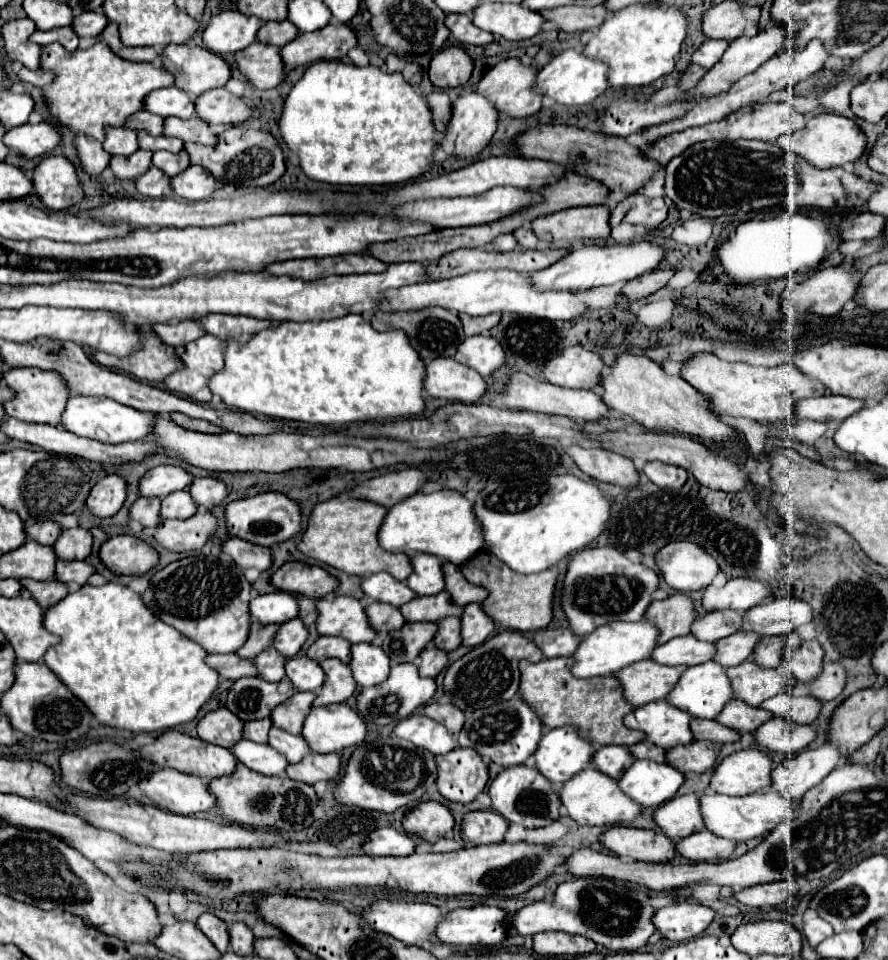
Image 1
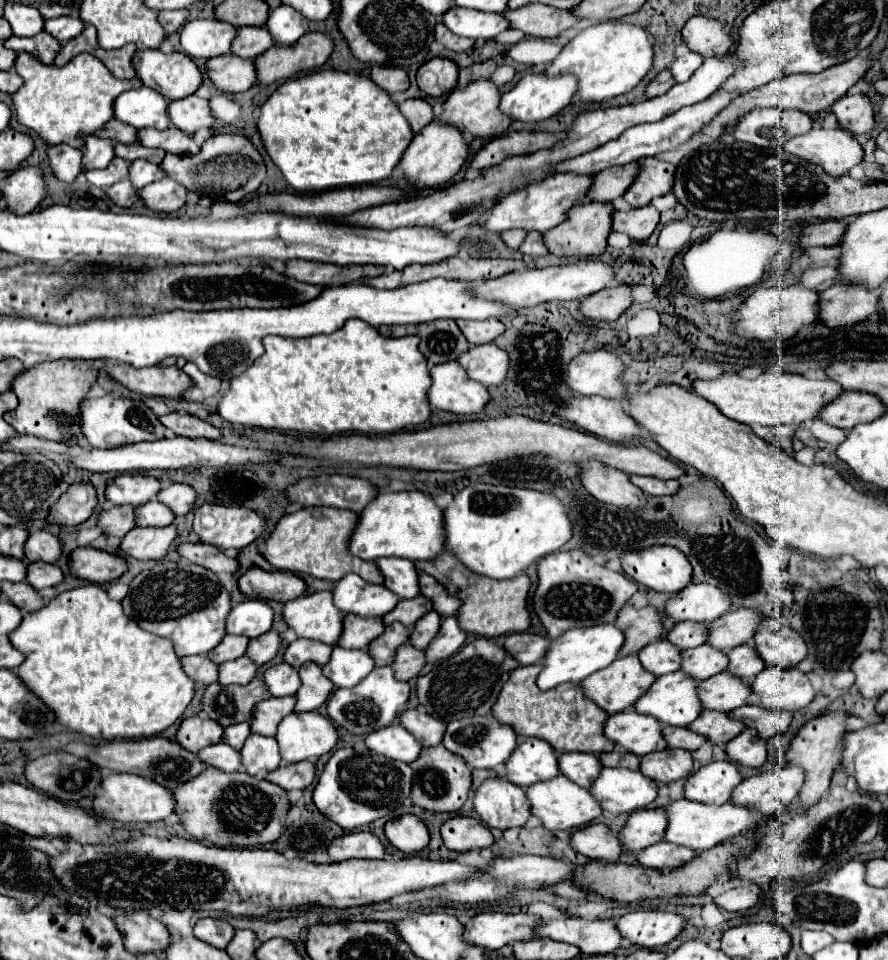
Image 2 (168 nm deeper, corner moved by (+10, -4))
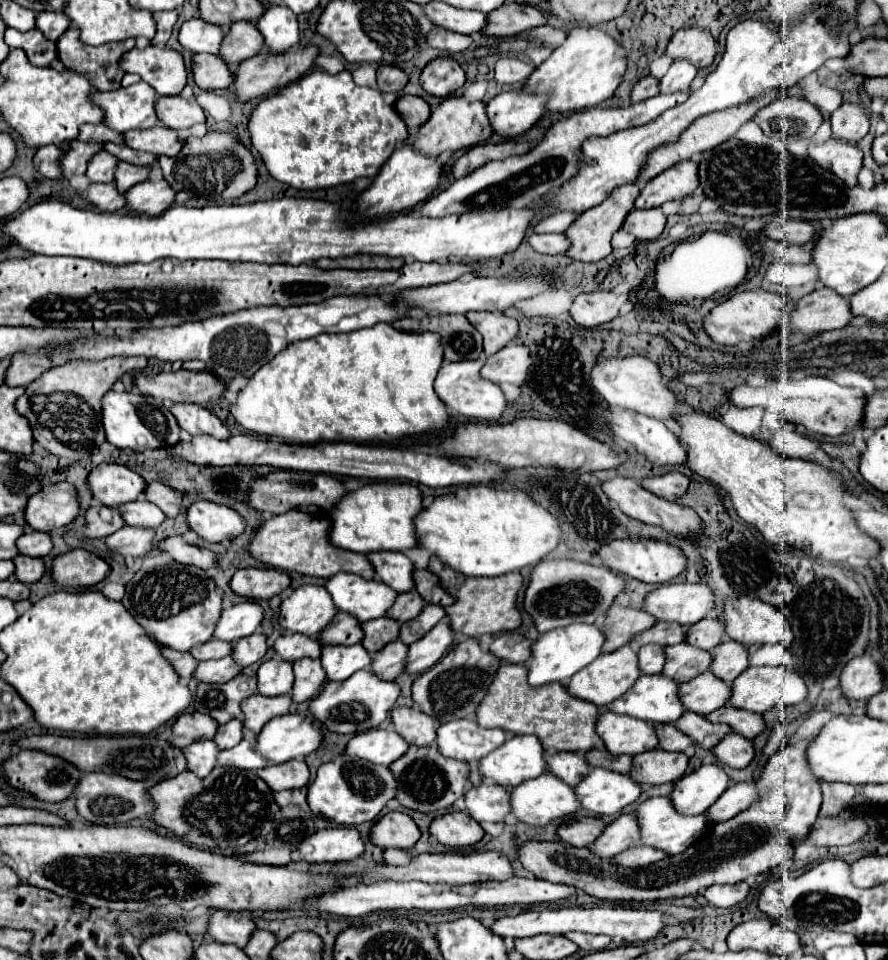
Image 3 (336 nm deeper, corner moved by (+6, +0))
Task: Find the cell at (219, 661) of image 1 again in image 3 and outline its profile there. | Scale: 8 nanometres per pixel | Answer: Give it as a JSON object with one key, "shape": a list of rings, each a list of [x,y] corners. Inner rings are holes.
{"shape":[[[160,646],[160,652],[162,656],[172,664],[172,668],[176,670],[176,674],[186,682],[192,678],[192,672],[196,668],[196,660],[188,654],[188,652],[178,652],[178,650],[170,650],[166,646]]]}

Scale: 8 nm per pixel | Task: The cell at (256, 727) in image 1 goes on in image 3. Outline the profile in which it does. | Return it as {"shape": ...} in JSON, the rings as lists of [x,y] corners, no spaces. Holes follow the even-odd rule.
{"shape":[[[230,720],[222,726],[218,726],[218,732],[214,736],[214,742],[218,748],[234,748],[242,740],[242,722],[240,720]]]}

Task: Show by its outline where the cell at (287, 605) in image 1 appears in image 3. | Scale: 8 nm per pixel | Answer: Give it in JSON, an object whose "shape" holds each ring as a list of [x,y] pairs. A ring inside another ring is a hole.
{"shape":[[[240,602],[230,608],[226,608],[216,624],[214,638],[236,642],[238,638],[250,636],[258,630],[260,622],[264,618],[262,608],[256,602]]]}

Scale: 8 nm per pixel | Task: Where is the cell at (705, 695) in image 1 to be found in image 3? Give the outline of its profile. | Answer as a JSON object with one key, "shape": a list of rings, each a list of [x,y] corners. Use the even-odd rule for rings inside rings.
{"shape":[[[662,674],[640,676],[624,696],[606,708],[608,712],[662,724],[678,720],[684,712],[684,704],[678,698],[678,684]]]}

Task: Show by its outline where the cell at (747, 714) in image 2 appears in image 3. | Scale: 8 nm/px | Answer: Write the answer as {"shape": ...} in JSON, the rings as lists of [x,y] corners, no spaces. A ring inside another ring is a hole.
{"shape":[[[722,706],[722,708],[718,708],[716,712],[708,714],[706,720],[710,720],[710,722],[720,722],[720,724],[728,724],[736,734],[746,736],[748,740],[752,740],[754,736],[758,736],[758,734],[764,730],[762,714],[738,710],[738,708],[732,708],[732,706]]]}

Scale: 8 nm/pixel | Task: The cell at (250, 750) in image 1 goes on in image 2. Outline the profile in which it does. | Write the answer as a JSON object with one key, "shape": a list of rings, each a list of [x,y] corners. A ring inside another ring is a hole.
{"shape":[[[214,744],[210,748],[202,748],[198,752],[198,756],[202,756],[202,762],[206,762],[208,766],[220,768],[224,772],[238,772],[242,770],[242,756],[238,750],[230,748],[228,744]]]}

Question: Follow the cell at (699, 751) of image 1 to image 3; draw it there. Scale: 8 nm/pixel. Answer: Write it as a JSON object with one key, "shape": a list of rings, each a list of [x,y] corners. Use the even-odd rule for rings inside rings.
{"shape":[[[654,748],[632,758],[630,778],[638,784],[664,784],[676,782],[684,776],[688,766],[688,758],[682,752],[666,752],[662,748]]]}

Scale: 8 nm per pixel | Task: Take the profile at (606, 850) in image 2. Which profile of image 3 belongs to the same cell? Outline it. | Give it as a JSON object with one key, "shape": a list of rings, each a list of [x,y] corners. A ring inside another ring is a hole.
{"shape":[[[592,816],[574,818],[574,820],[564,822],[558,828],[558,838],[570,846],[584,848],[584,846],[590,846],[598,834],[602,834],[604,826],[606,826],[606,822],[600,818],[592,818]]]}

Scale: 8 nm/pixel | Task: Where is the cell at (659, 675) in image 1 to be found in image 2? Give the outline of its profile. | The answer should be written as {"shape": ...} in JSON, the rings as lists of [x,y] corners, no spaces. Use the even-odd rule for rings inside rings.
{"shape":[[[622,656],[602,672],[582,680],[584,692],[608,714],[616,714],[634,706],[648,692],[656,676],[640,666],[638,656]]]}

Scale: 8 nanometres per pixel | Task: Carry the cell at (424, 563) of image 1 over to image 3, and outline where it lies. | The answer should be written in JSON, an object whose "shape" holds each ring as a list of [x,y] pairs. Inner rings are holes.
{"shape":[[[390,550],[370,552],[368,560],[372,562],[378,580],[394,588],[398,594],[414,588],[414,580],[412,580],[414,566],[404,552],[390,552]]]}

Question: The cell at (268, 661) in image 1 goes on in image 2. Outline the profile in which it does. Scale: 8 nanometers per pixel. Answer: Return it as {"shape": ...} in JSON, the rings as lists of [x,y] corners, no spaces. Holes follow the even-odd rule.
{"shape":[[[242,656],[242,658],[236,658],[232,662],[220,664],[220,680],[218,682],[222,686],[248,684],[250,680],[256,678],[256,672],[258,672],[258,666],[248,656]]]}

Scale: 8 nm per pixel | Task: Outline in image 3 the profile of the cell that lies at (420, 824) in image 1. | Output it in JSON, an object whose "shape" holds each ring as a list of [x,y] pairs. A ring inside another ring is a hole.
{"shape":[[[388,812],[370,828],[370,842],[386,848],[412,848],[420,838],[420,830],[414,820],[404,812]],[[374,830],[374,834],[372,834]]]}

